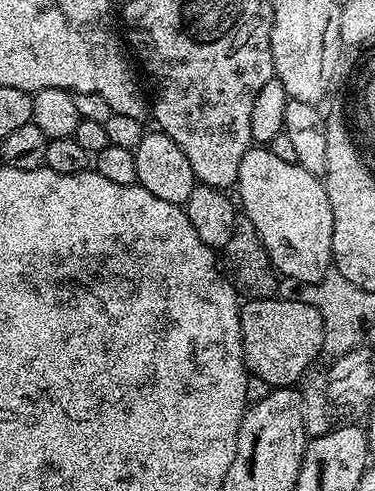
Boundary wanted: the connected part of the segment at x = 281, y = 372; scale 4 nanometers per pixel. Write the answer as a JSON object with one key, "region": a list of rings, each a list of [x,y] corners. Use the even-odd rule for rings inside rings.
{"region":[[[275,295],[247,300],[238,314],[247,370],[272,387],[297,386],[297,381],[301,382],[307,376],[306,368],[313,363],[314,356],[323,352],[324,323],[315,306],[286,301],[284,297]]]}

